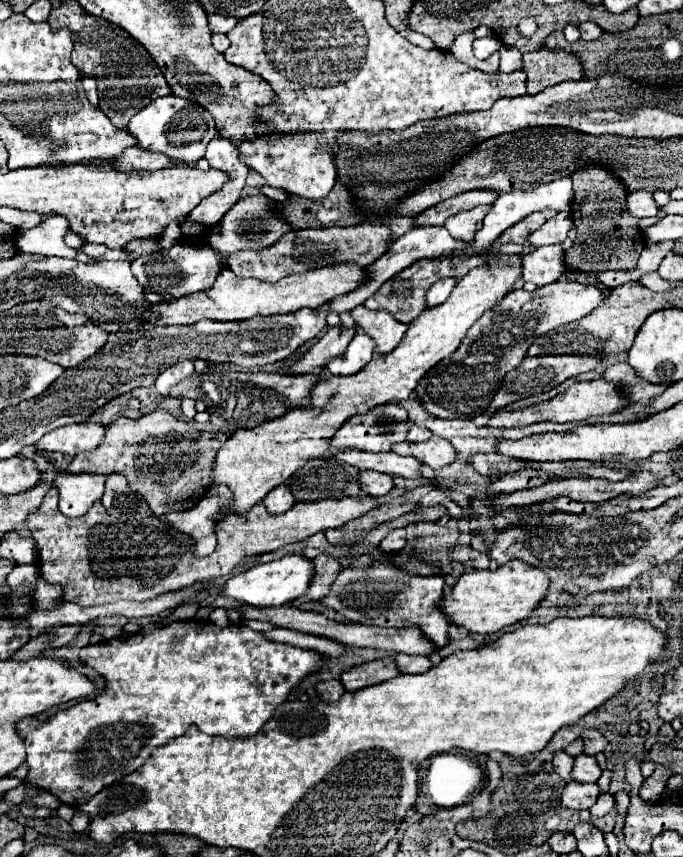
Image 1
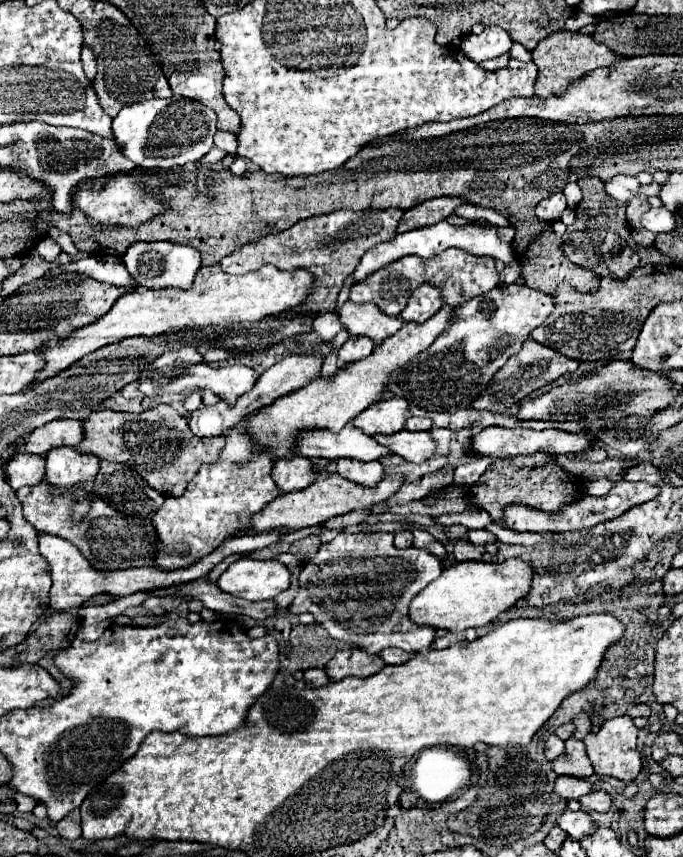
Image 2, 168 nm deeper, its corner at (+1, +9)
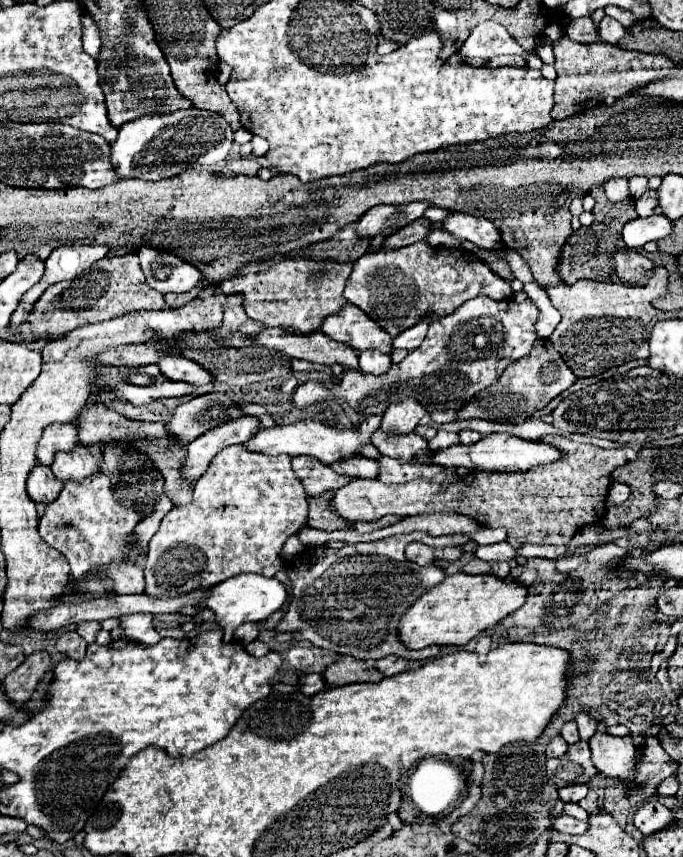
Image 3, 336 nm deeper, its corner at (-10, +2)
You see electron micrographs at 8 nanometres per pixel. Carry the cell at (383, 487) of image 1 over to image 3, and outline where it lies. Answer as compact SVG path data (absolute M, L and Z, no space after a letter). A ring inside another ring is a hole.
M361 455L337 461L331 465L331 469L335 469L337 473L345 473L349 477L359 477L359 479L375 479L377 477L377 461L361 457Z

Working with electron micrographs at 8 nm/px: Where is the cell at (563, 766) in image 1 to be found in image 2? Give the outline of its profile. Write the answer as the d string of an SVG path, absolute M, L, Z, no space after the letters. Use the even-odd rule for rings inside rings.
M550 734L548 740L546 740L546 748L544 748L544 754L550 762L554 762L558 756L564 754L564 740L560 740L556 734Z

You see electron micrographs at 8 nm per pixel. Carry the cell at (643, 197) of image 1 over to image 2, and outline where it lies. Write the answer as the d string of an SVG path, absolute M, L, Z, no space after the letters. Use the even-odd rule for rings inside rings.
M616 176L612 182L606 182L606 192L620 202L630 202L640 194L640 182L634 176Z

